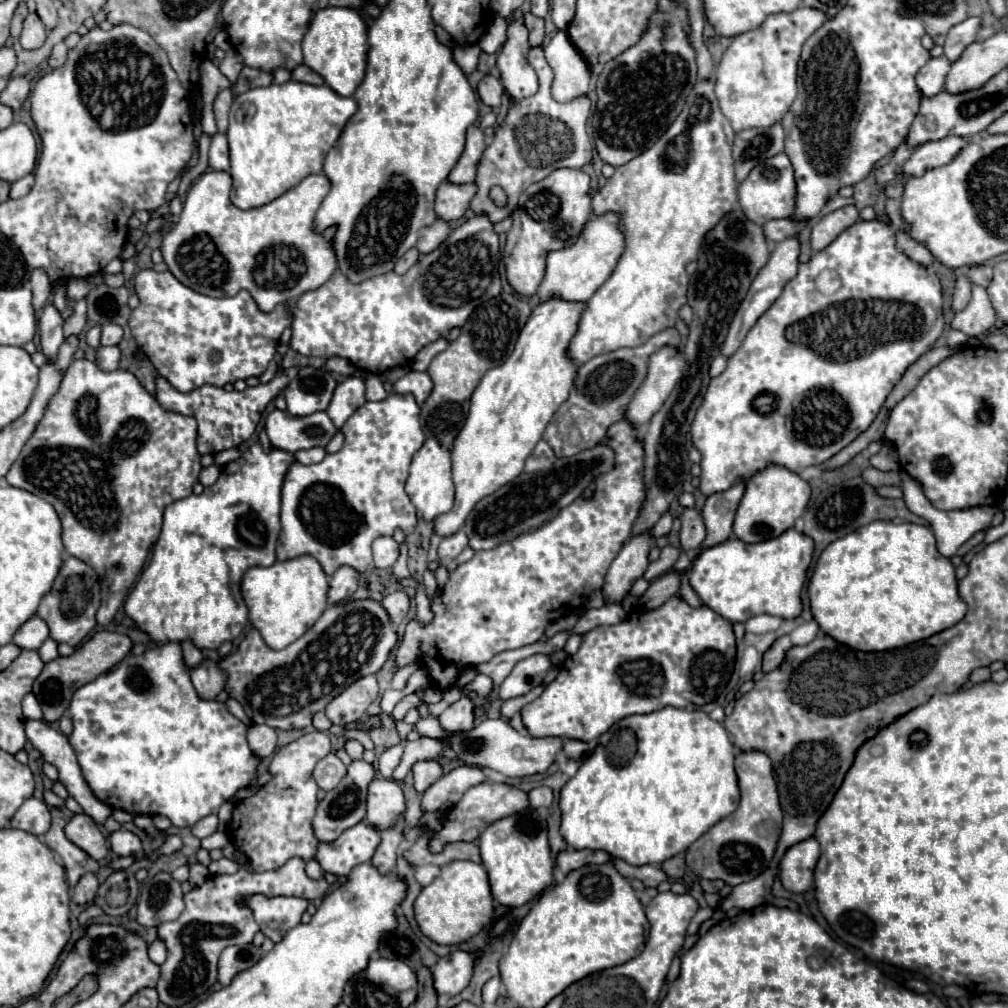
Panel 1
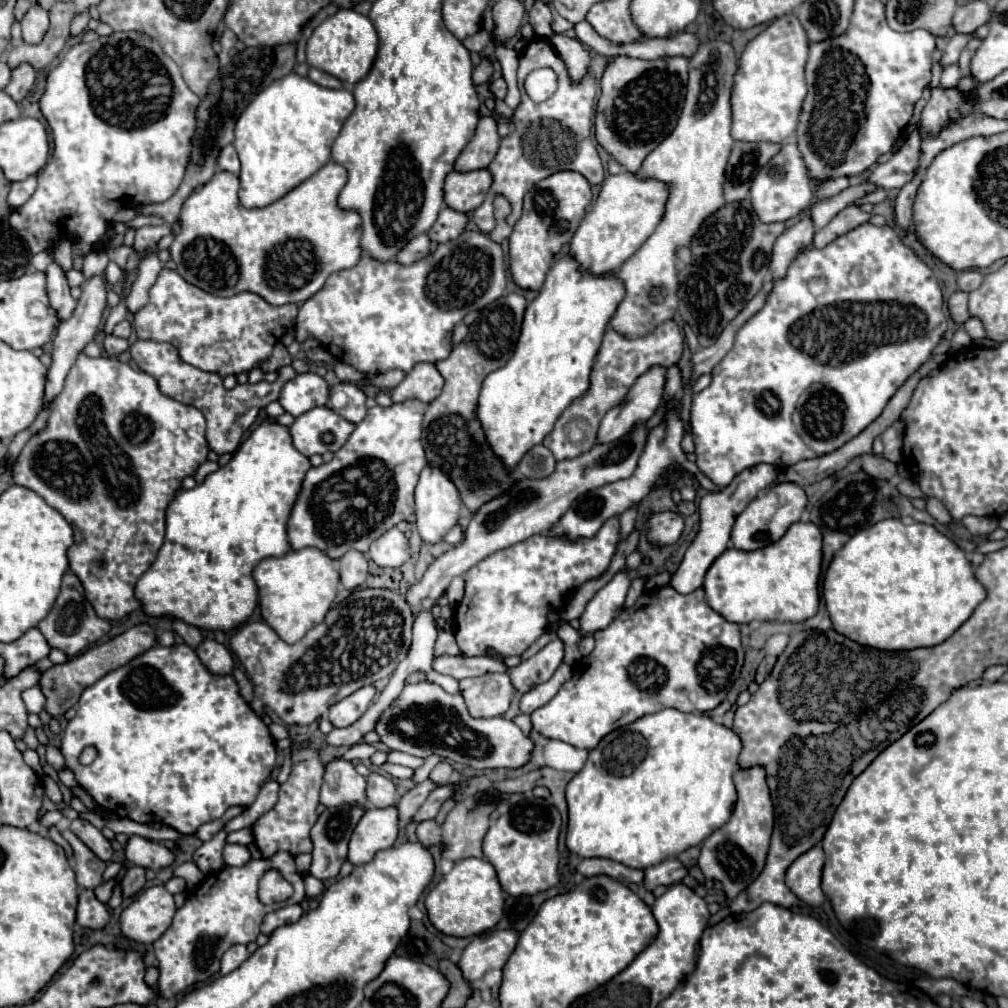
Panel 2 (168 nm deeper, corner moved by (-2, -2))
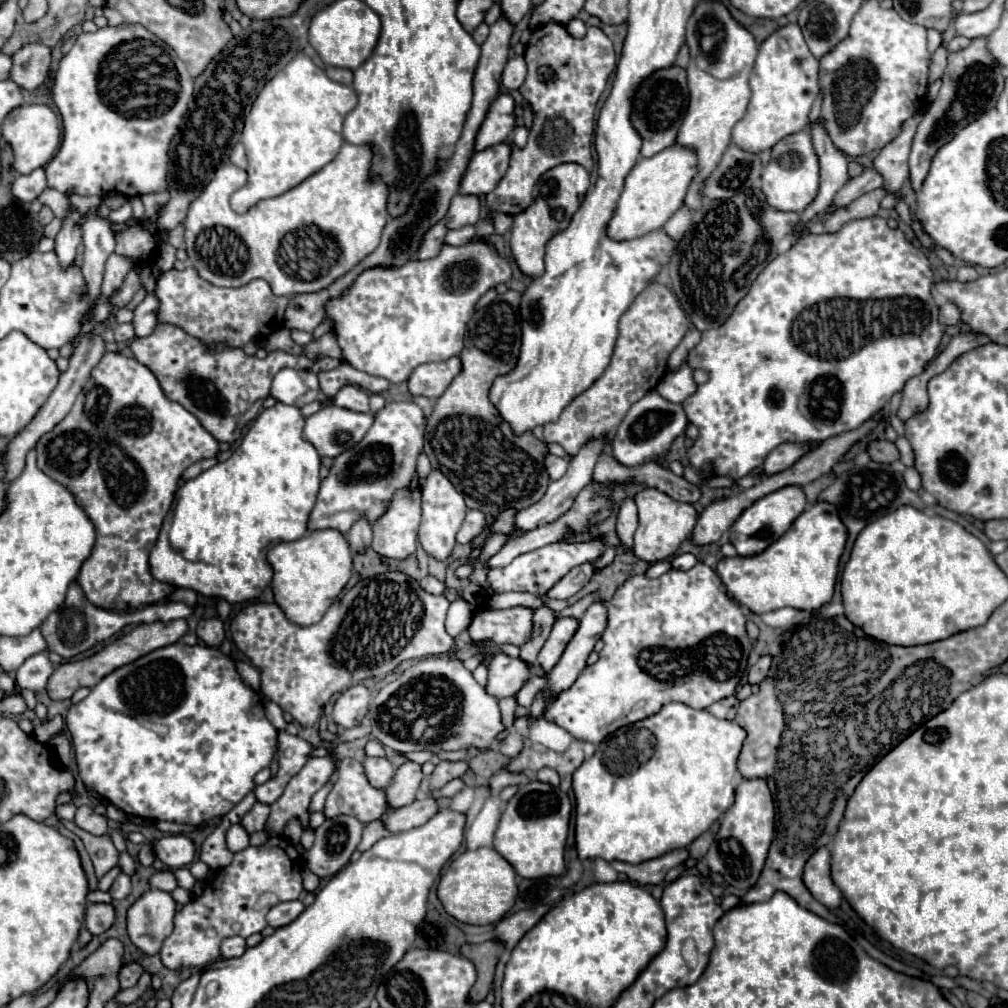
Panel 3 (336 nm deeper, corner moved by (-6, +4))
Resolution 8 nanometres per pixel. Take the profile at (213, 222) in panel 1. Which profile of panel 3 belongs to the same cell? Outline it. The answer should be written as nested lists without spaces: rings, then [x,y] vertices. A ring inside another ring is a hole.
[[[344,142],[338,156],[328,164],[324,166],[320,172],[312,174],[310,178],[306,178],[302,184],[298,184],[296,188],[276,196],[276,198],[268,198],[268,200],[262,200],[258,202],[256,206],[252,206],[246,214],[236,214],[232,208],[230,208],[230,196],[242,188],[246,184],[246,178],[232,178],[232,176],[240,176],[240,174],[234,174],[234,172],[244,172],[242,168],[234,166],[234,164],[226,164],[222,168],[216,170],[216,176],[214,180],[206,186],[206,190],[190,204],[190,210],[188,210],[188,224],[184,220],[184,226],[186,226],[186,234],[184,234],[184,240],[186,240],[186,252],[188,252],[188,264],[194,266],[198,270],[198,274],[216,284],[216,286],[232,286],[232,288],[238,288],[238,286],[244,286],[248,284],[250,280],[254,278],[264,278],[272,292],[278,294],[278,296],[292,296],[292,294],[304,294],[304,292],[314,292],[314,290],[322,290],[322,286],[330,286],[330,282],[338,280],[342,274],[346,274],[346,270],[352,270],[362,258],[366,258],[370,252],[376,250],[378,242],[380,242],[380,234],[382,234],[382,228],[386,226],[388,222],[388,212],[386,212],[386,204],[388,204],[388,186],[386,182],[376,176],[376,178],[370,178],[370,168],[372,168],[372,158],[374,158],[374,152],[368,144],[364,146],[356,146],[356,144],[350,144],[350,142]]]

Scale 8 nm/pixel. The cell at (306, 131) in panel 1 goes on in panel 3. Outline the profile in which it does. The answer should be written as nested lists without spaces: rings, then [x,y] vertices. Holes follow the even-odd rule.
[[[298,52],[258,94],[244,122],[242,144],[248,156],[248,184],[230,200],[238,214],[256,202],[274,198],[304,182],[334,160],[342,146],[344,116],[358,104],[352,86],[334,82],[318,68],[312,58]]]

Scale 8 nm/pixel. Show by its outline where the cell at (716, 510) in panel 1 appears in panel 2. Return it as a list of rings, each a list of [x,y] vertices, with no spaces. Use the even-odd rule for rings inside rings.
[[[758,464],[758,466],[748,468],[742,474],[738,474],[724,490],[710,492],[700,500],[700,530],[698,530],[696,538],[692,540],[690,548],[686,550],[684,560],[680,562],[678,570],[670,578],[670,586],[676,592],[690,594],[690,592],[694,592],[694,590],[698,590],[702,586],[704,574],[710,568],[710,564],[728,548],[726,538],[730,540],[730,530],[732,530],[732,524],[734,524],[736,516],[742,512],[742,508],[746,508],[746,504],[750,500],[754,500],[758,496],[758,492],[768,488],[776,478],[778,478],[778,470],[774,466]]]

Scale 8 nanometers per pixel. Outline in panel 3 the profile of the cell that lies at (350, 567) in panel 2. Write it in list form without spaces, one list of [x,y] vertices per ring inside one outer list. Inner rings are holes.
[[[360,518],[358,522],[354,522],[354,526],[348,530],[346,540],[350,544],[352,550],[364,550],[370,546],[372,542],[372,524],[366,518]]]

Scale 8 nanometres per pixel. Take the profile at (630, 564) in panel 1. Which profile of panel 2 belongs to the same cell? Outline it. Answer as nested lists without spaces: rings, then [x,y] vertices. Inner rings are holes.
[[[626,570],[614,574],[614,578],[596,592],[596,596],[588,602],[582,618],[580,618],[580,634],[586,636],[588,632],[596,632],[598,628],[606,628],[622,612],[624,598],[628,594],[632,580]]]

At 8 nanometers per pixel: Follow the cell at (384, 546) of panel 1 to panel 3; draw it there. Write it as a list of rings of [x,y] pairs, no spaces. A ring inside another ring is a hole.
[[[406,486],[394,492],[394,498],[390,500],[386,512],[372,524],[374,528],[374,540],[372,540],[372,548],[386,558],[396,558],[396,560],[404,560],[406,556],[410,556],[416,550],[416,542],[418,542],[418,526],[420,526],[420,488],[418,486]]]

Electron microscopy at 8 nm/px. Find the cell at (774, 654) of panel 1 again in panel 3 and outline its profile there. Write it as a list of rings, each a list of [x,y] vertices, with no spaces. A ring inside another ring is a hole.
[[[762,656],[762,658],[750,668],[750,672],[748,672],[748,682],[750,682],[750,684],[760,684],[760,682],[766,678],[768,670],[770,670],[770,662],[772,662],[770,656]]]

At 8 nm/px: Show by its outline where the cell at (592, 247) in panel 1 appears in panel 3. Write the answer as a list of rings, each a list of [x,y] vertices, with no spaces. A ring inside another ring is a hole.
[[[672,144],[650,158],[638,160],[626,178],[626,188],[608,224],[608,236],[614,240],[630,240],[648,234],[650,230],[660,230],[666,220],[684,204],[688,186],[698,174],[696,160],[696,150],[682,144]]]

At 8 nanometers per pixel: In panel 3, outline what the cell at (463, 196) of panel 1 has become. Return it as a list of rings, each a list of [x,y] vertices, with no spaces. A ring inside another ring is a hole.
[[[502,142],[502,144],[476,152],[460,182],[460,192],[484,196],[490,190],[494,190],[494,186],[502,180],[502,176],[508,170],[510,152],[512,150],[510,150],[508,142]]]

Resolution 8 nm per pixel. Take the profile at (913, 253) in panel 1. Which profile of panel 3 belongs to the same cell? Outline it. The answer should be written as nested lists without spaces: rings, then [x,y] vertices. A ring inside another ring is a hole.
[[[972,38],[970,44],[956,52],[948,54],[948,66],[942,76],[942,88],[936,96],[936,100],[930,104],[928,112],[924,114],[918,132],[912,142],[912,152],[910,152],[910,182],[912,188],[918,190],[930,170],[932,156],[940,146],[950,142],[956,132],[960,132],[964,126],[980,118],[986,110],[996,106],[996,100],[1004,88],[1004,76],[1002,76],[1002,66],[994,60],[990,50],[986,48],[986,38]]]

